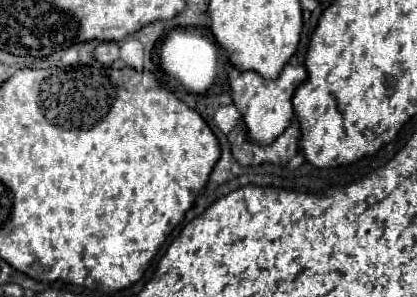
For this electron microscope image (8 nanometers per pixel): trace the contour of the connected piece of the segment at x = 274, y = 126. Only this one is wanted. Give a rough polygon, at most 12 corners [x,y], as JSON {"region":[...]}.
{"region":[[287,63],[277,79],[243,71],[233,103],[261,145],[293,121],[293,95],[307,81]]}

